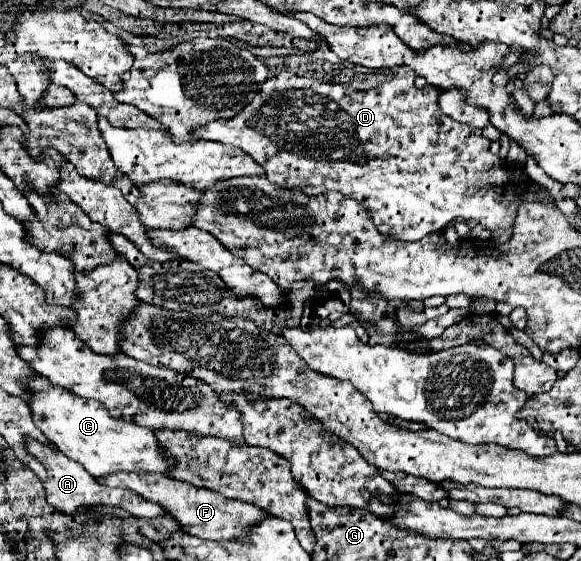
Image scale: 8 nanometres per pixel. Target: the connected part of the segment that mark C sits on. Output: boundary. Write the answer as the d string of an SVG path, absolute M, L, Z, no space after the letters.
M33 376L25 386L31 394L29 408L37 428L51 444L55 444L67 458L79 462L91 476L97 478L119 470L169 474L169 460L165 454L159 452L153 432L145 426L125 422L123 418L111 418L111 414L107 414L107 408L101 402L79 398L63 390L61 386L55 386L43 376Z

